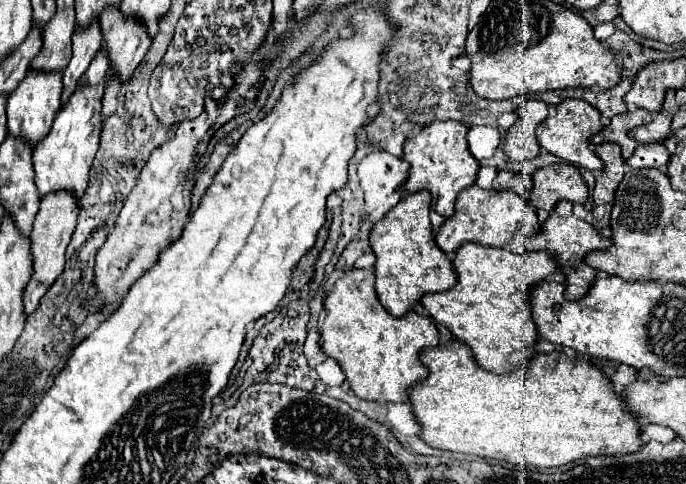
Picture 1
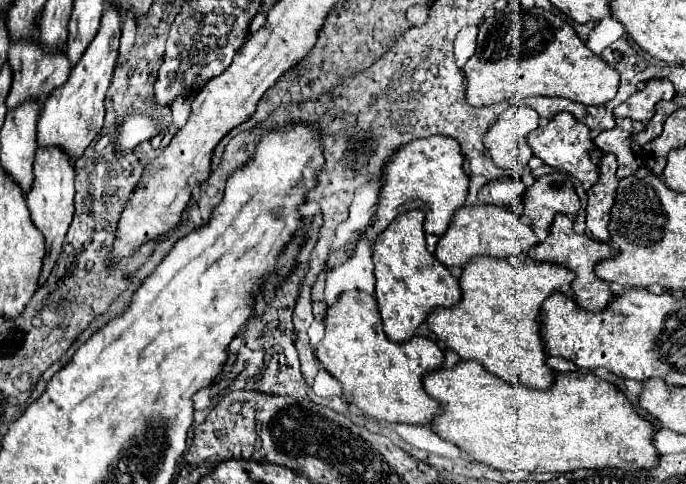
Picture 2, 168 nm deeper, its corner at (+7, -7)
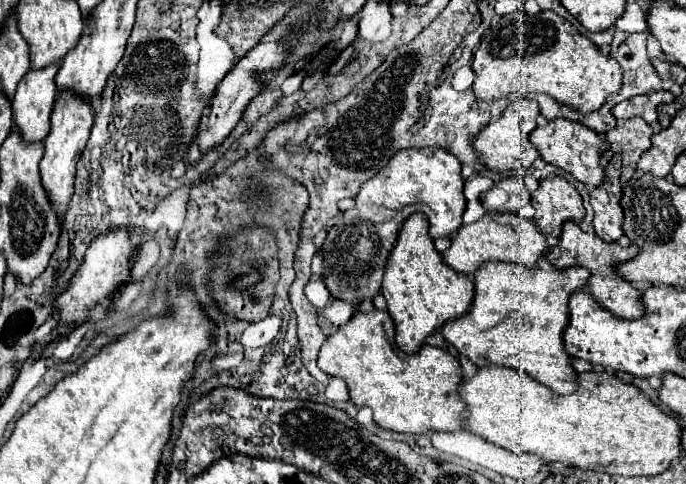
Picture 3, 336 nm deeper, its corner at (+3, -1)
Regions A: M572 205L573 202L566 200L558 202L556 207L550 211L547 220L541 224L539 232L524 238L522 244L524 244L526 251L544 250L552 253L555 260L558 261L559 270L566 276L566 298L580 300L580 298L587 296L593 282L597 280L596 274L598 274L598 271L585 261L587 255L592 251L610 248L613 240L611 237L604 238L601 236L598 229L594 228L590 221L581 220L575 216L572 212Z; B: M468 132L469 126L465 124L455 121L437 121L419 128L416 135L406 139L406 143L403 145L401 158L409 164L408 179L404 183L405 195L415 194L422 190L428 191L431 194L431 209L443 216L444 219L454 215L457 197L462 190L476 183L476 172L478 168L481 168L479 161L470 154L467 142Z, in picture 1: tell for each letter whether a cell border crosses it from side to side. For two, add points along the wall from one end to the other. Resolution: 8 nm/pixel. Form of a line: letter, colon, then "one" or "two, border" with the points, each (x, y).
A: one
B: one

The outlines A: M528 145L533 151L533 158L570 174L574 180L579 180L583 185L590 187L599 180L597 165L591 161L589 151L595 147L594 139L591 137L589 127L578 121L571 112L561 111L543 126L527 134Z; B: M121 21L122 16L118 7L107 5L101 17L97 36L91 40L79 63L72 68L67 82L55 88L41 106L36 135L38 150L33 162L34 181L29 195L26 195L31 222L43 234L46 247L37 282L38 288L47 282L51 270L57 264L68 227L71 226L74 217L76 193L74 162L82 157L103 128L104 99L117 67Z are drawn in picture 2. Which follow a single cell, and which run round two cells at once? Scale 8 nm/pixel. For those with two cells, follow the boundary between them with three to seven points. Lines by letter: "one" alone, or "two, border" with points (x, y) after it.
A: one
B: two, border (38, 148), (60, 148), (73, 162)

